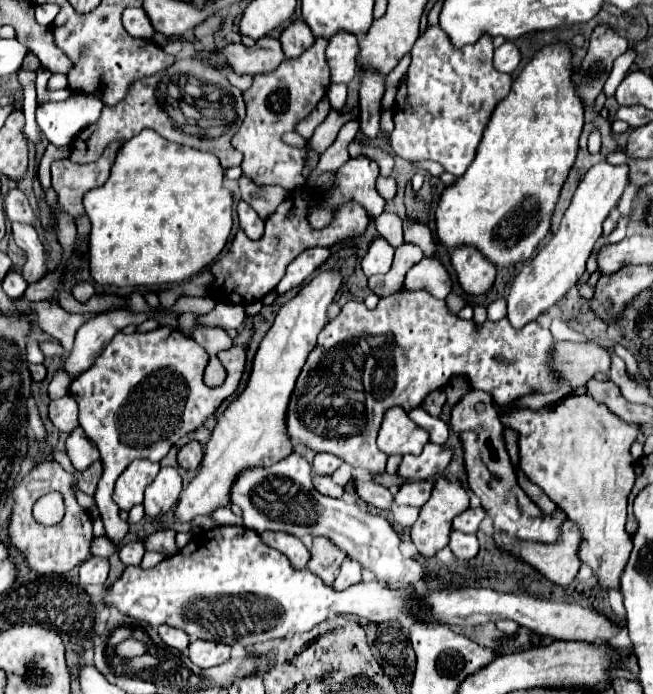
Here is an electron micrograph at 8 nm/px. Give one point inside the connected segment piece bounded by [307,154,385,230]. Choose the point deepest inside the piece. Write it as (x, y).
(355, 181)

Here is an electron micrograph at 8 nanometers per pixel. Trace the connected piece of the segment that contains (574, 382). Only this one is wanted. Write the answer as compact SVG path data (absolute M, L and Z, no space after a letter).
M557 342L555 344L555 368L565 374L571 386L583 386L595 372L609 372L613 352L595 342Z

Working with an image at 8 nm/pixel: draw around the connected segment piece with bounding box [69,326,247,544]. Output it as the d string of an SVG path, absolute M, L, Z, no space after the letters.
M159 326L145 334L119 332L95 364L71 382L69 394L79 404L79 424L101 452L103 476L95 490L95 504L105 522L107 536L115 544L119 544L129 530L129 524L119 518L119 506L113 502L113 486L119 474L135 458L161 462L183 436L203 426L223 400L239 388L245 372L247 348L235 344L219 352L217 358L227 370L227 378L223 386L209 388L203 382L209 354L181 330Z

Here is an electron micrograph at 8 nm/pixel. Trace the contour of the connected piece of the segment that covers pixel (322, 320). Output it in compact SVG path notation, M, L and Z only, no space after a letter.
M339 270L319 272L305 284L295 298L279 308L279 314L261 342L253 360L247 388L217 418L217 430L207 442L207 452L199 474L181 492L177 502L177 518L189 522L197 514L211 514L219 506L229 504L229 490L237 474L251 466L271 466L293 452L291 440L285 436L285 412L295 380L317 344L317 334L327 324L327 306L335 298L343 274Z

